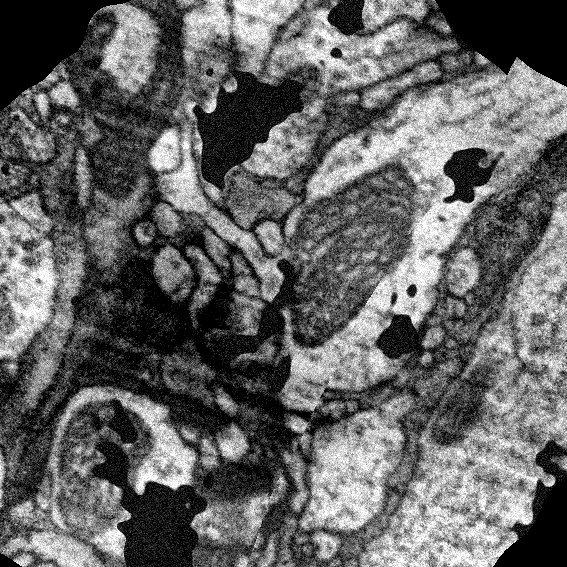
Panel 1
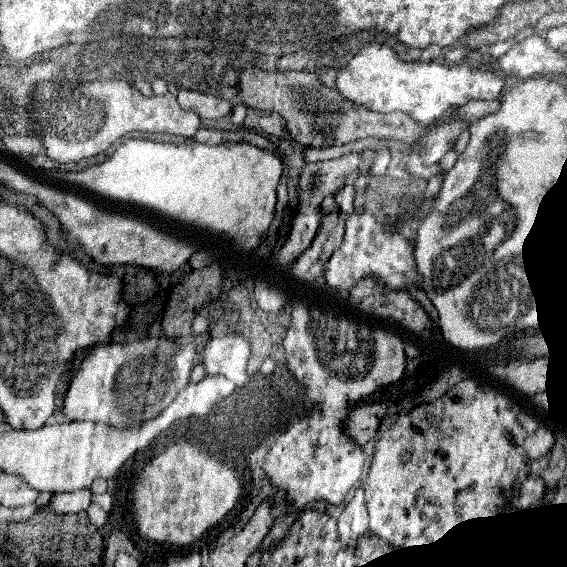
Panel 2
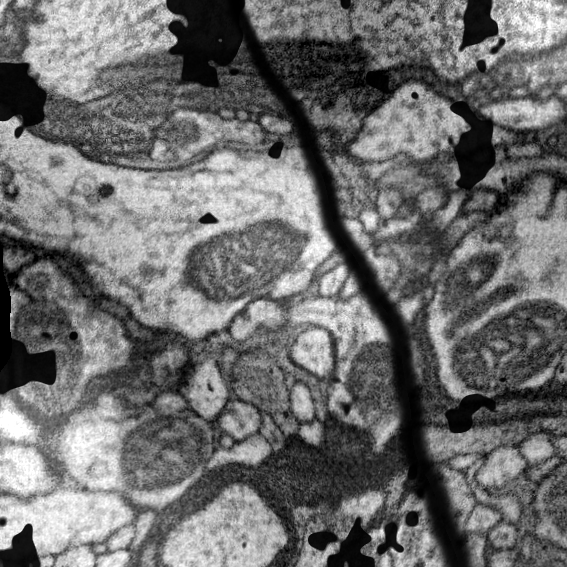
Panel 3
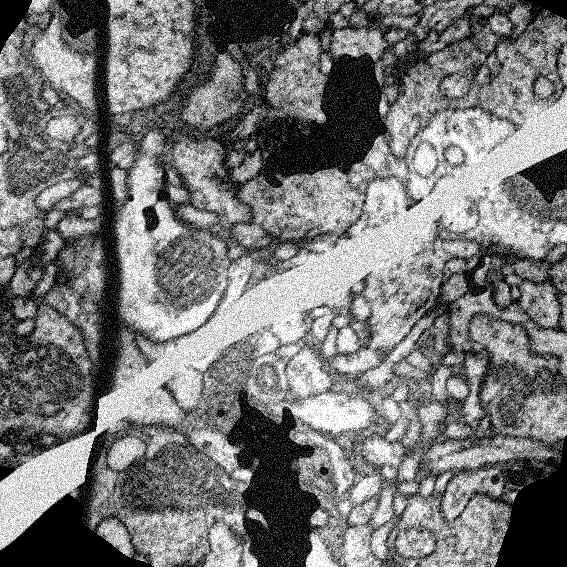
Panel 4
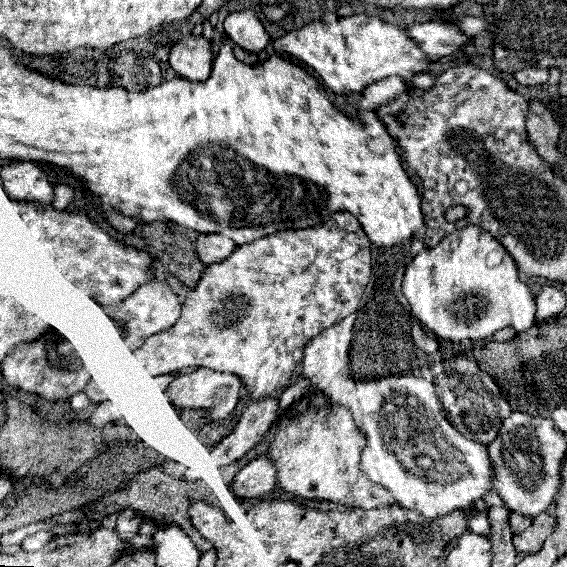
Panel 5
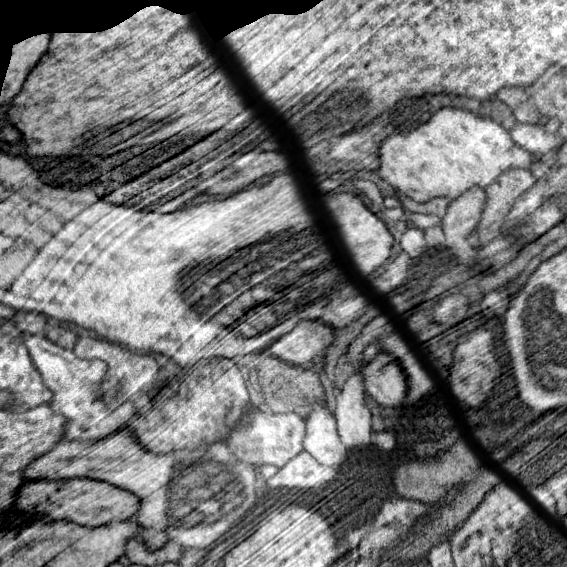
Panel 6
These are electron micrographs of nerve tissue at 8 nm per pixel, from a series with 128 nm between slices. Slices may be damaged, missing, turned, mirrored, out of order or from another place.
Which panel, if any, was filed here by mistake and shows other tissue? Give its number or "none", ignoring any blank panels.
4

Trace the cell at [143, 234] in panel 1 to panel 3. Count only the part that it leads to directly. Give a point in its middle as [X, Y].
[315, 435]

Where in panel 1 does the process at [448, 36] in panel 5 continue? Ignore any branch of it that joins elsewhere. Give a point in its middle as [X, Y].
[327, 545]

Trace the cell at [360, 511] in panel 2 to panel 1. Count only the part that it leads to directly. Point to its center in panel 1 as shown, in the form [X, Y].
[29, 206]

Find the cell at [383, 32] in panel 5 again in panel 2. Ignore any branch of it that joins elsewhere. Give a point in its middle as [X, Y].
[376, 78]

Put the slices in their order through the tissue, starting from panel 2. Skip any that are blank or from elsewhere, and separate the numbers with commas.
2, 3, 6, 1, 5

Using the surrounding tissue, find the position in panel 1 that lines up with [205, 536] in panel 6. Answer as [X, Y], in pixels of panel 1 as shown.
[186, 38]

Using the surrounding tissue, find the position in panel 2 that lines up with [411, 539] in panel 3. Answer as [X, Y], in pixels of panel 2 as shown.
[385, 464]

